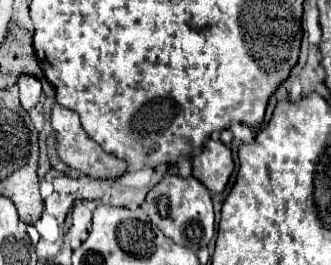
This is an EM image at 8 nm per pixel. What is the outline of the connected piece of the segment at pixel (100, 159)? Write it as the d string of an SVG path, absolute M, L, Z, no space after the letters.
M54 103L52 111L50 111L50 123L52 123L52 129L56 133L56 153L58 153L60 161L66 163L68 167L78 169L84 175L94 177L94 179L118 179L118 177L122 177L126 173L128 163L124 159L118 159L116 155L106 153L104 149L100 149L100 145L96 145L86 135L86 131L82 129L80 117L78 117L76 111L70 111L70 109L62 107L60 103Z

